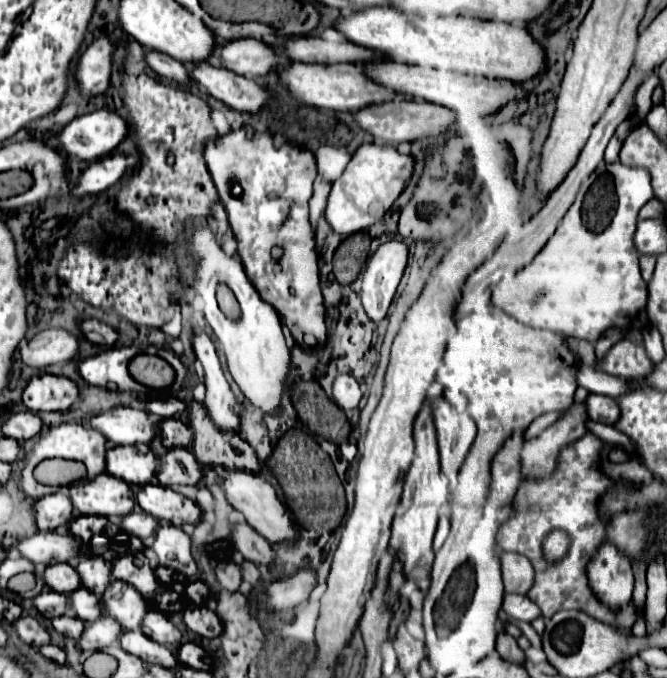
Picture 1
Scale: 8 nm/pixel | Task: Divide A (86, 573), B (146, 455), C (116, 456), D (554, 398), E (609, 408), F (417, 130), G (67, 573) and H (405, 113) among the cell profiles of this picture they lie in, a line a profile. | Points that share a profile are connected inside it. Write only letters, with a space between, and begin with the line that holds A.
A
B C
D
E
F H
G

